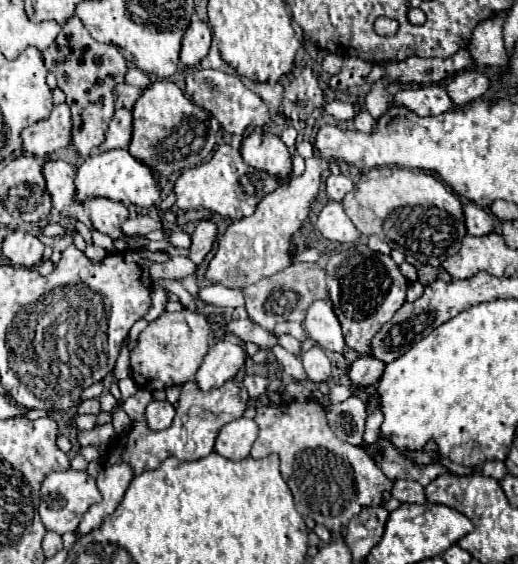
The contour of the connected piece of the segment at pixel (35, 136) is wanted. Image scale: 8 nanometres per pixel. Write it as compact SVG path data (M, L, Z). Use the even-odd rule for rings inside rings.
M66 102L54 106L46 122L36 122L22 132L24 150L34 156L48 156L72 142L72 116Z

